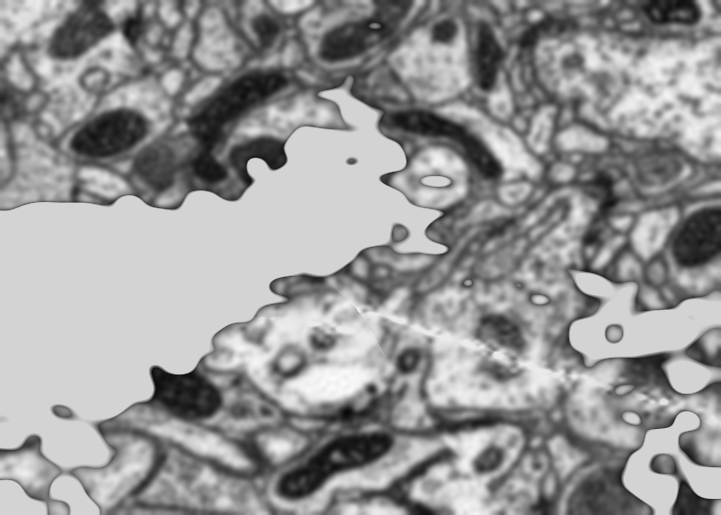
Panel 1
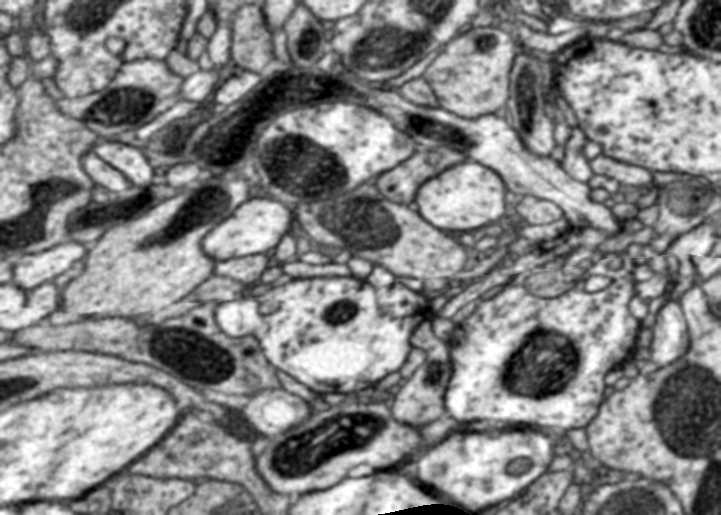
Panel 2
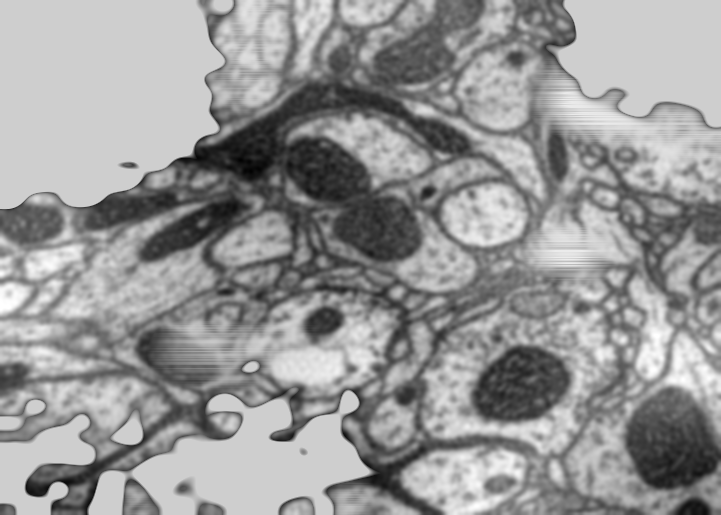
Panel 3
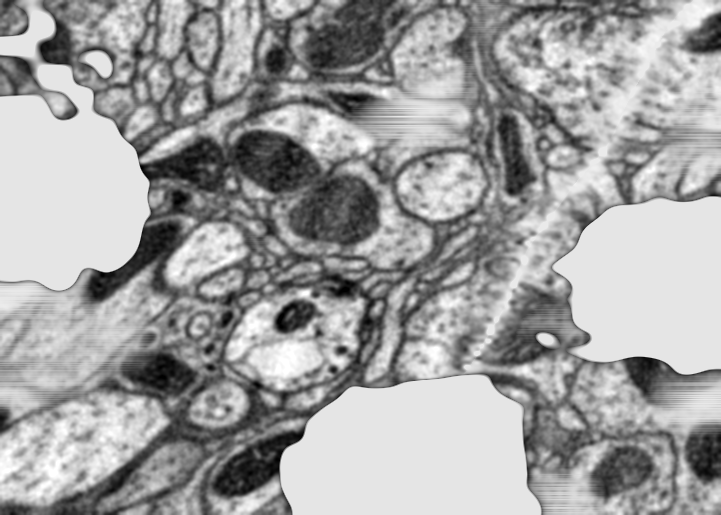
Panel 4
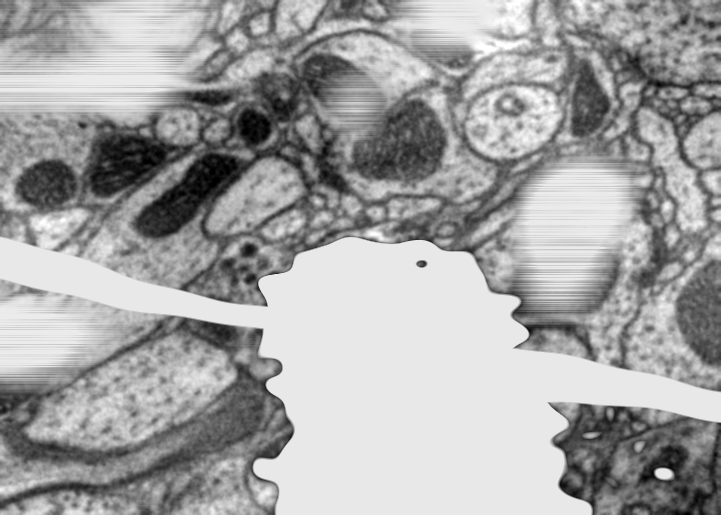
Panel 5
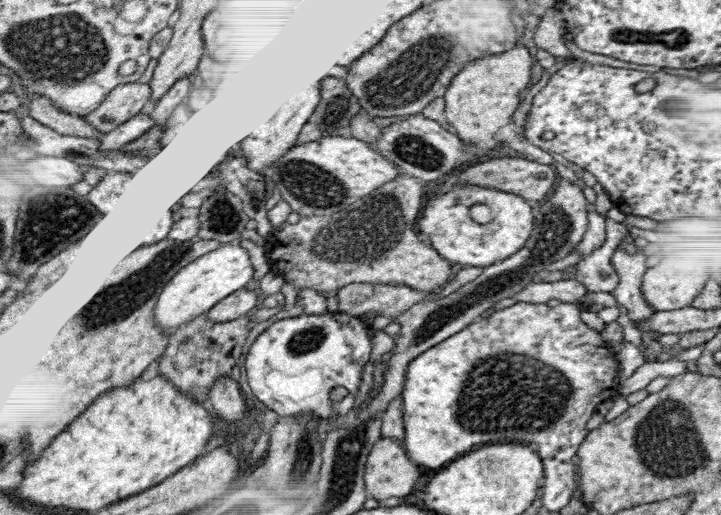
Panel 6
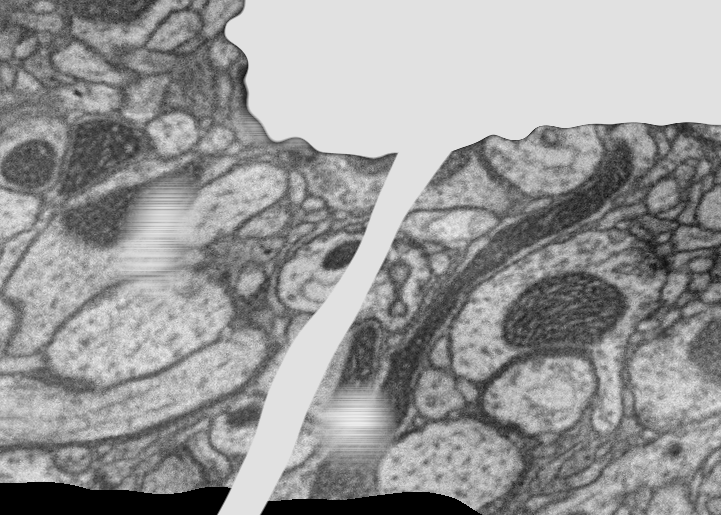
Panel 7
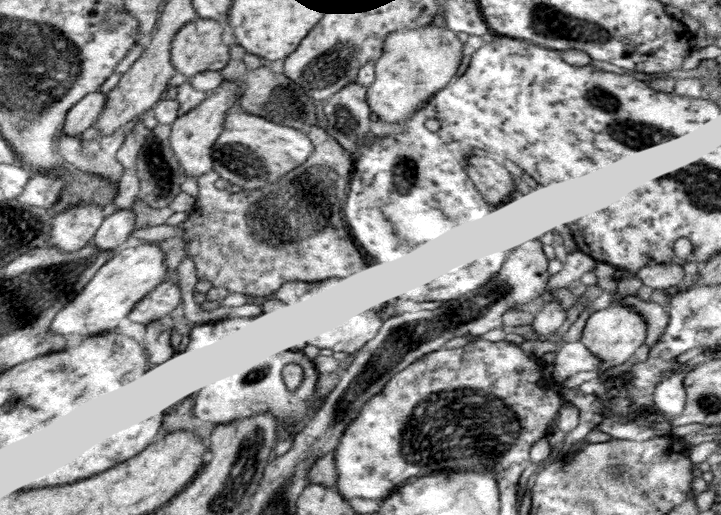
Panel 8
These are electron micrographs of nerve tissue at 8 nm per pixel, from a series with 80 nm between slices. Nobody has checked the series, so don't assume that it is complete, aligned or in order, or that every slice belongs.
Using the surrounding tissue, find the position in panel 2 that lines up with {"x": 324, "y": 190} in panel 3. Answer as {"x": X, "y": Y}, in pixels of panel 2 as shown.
{"x": 300, "y": 183}

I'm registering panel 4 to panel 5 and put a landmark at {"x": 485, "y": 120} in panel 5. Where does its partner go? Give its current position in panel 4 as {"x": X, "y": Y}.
{"x": 416, "y": 182}

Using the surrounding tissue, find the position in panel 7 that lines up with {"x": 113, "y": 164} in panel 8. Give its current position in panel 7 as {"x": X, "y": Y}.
{"x": 202, "y": 83}

